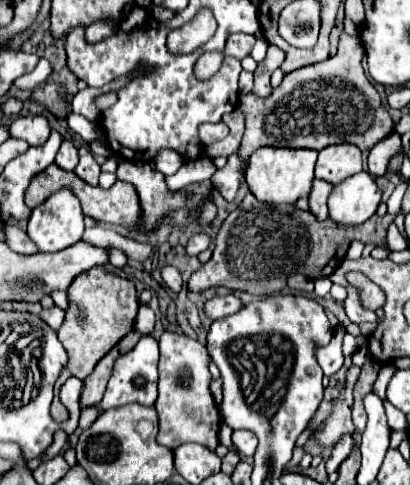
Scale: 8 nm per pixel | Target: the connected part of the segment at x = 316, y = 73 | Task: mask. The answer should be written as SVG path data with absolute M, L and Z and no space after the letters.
M340 35L340 51L322 63L314 63L284 75L282 83L262 99L254 93L240 95L240 109L246 117L246 131L238 155L248 161L260 147L324 149L336 143L352 143L370 151L378 141L392 133L392 119L382 107L376 87L366 79L362 59L366 55L360 37Z

